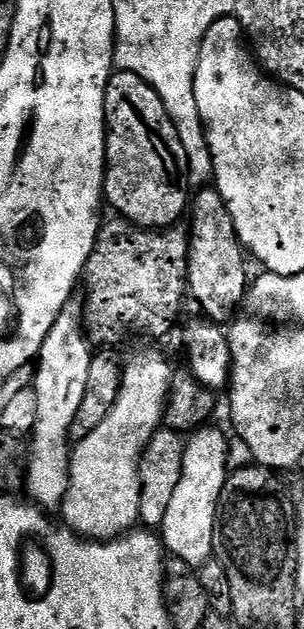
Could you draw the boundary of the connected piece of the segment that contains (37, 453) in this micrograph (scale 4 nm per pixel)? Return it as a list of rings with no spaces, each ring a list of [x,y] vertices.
[[[69,304],[54,320],[54,326],[42,344],[36,367],[34,389],[38,396],[38,418],[30,435],[30,457],[26,479],[27,497],[45,511],[52,512],[64,500],[68,487],[68,459],[70,457],[70,431],[82,396],[86,396],[86,376],[94,357],[82,325],[79,305]]]

